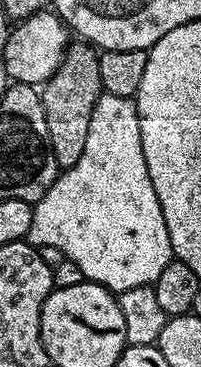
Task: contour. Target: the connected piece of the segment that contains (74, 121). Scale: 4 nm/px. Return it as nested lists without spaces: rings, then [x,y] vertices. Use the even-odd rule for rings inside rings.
[[[86,43],[68,44],[63,62],[41,87],[45,127],[49,131],[49,143],[60,170],[72,169],[77,159],[81,159],[81,151],[85,151],[85,138],[89,136],[89,119],[93,119],[95,104],[103,94],[99,53]]]

